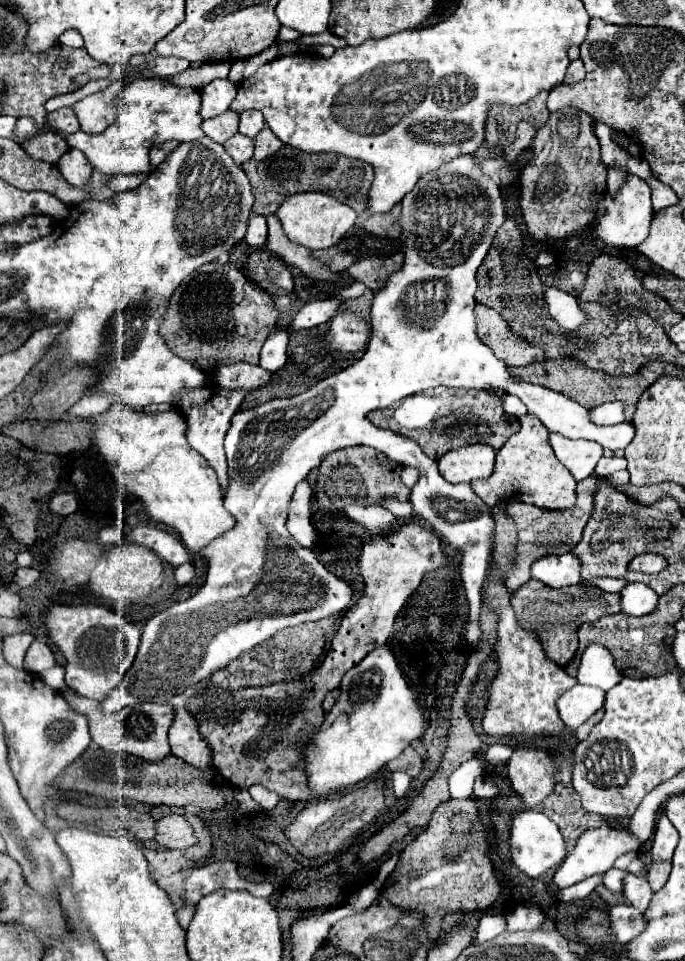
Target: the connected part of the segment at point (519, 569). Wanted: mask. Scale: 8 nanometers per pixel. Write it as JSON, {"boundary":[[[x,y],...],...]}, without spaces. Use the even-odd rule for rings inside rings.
{"boundary":[[[589,476],[577,484],[577,504],[569,510],[543,510],[533,504],[525,502],[509,502],[507,504],[507,514],[515,520],[519,528],[519,542],[517,542],[517,556],[515,556],[515,568],[509,570],[507,574],[507,588],[515,592],[519,586],[523,586],[529,580],[531,564],[547,554],[565,554],[575,548],[575,544],[583,536],[583,528],[593,512],[593,502],[595,502],[595,492],[597,492],[599,478]]]}

